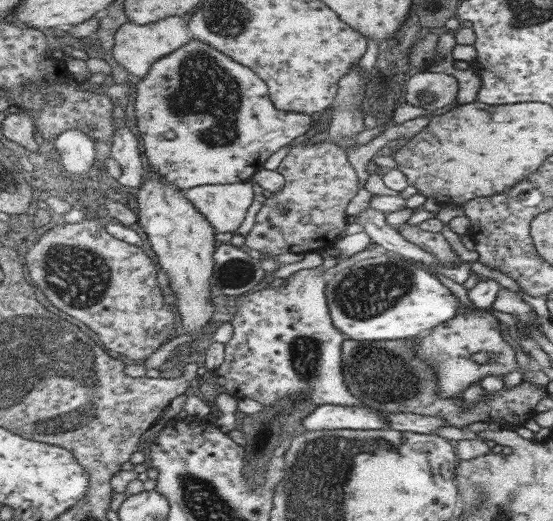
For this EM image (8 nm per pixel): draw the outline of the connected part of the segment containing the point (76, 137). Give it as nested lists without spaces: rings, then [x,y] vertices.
[[[67,130],[64,134],[57,136],[53,143],[54,148],[62,154],[63,163],[69,172],[80,175],[80,174],[95,174],[97,171],[97,144],[92,138],[83,130]]]

